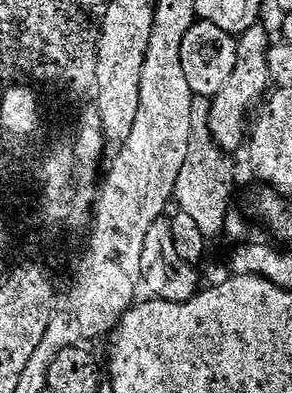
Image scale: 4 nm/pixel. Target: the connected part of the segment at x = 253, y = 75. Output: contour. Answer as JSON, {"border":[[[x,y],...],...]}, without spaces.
{"border":[[[261,23],[255,24],[247,27],[247,31],[236,34],[235,65],[231,70],[231,75],[223,83],[223,87],[211,97],[209,102],[210,134],[218,148],[224,151],[232,151],[231,149],[237,149],[240,145],[242,148],[247,133],[244,128],[241,130],[241,124],[244,123],[245,116],[247,116],[247,121],[251,110],[258,104],[262,94],[266,92],[265,85],[270,84],[269,72],[267,71],[267,51],[271,44],[271,36],[269,37],[269,33],[263,25]]]}

